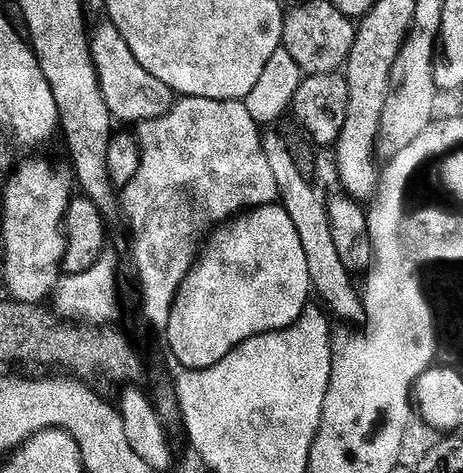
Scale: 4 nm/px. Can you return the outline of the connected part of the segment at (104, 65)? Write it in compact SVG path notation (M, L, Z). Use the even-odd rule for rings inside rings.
M104 22L97 32L92 32L90 43L92 61L96 67L96 77L100 83L102 98L113 118L139 126L165 111L164 95L169 95L170 89L162 82L154 80L152 75L136 61L134 54L126 46L122 34L118 34L118 30L111 22Z

